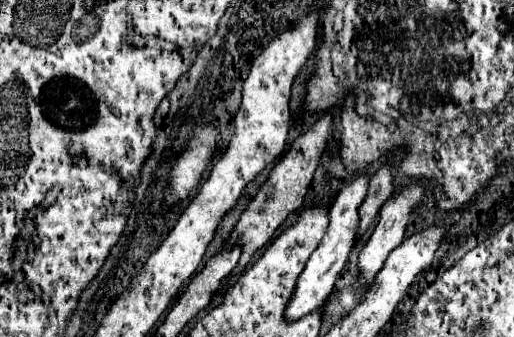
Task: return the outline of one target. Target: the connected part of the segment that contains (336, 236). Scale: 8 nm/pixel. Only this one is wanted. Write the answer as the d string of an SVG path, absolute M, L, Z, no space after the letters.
M358 175L352 181L348 181L346 185L340 187L332 207L330 207L330 225L328 231L324 235L324 239L320 241L318 249L312 253L312 257L308 259L304 271L298 277L298 285L296 291L292 295L292 301L286 309L286 317L288 321L296 321L300 317L304 317L306 313L312 313L314 309L324 307L324 301L330 297L332 289L334 289L334 281L338 277L338 273L342 271L344 263L348 261L348 253L356 243L356 229L358 229L358 207L362 205L366 193L368 193L368 175Z

